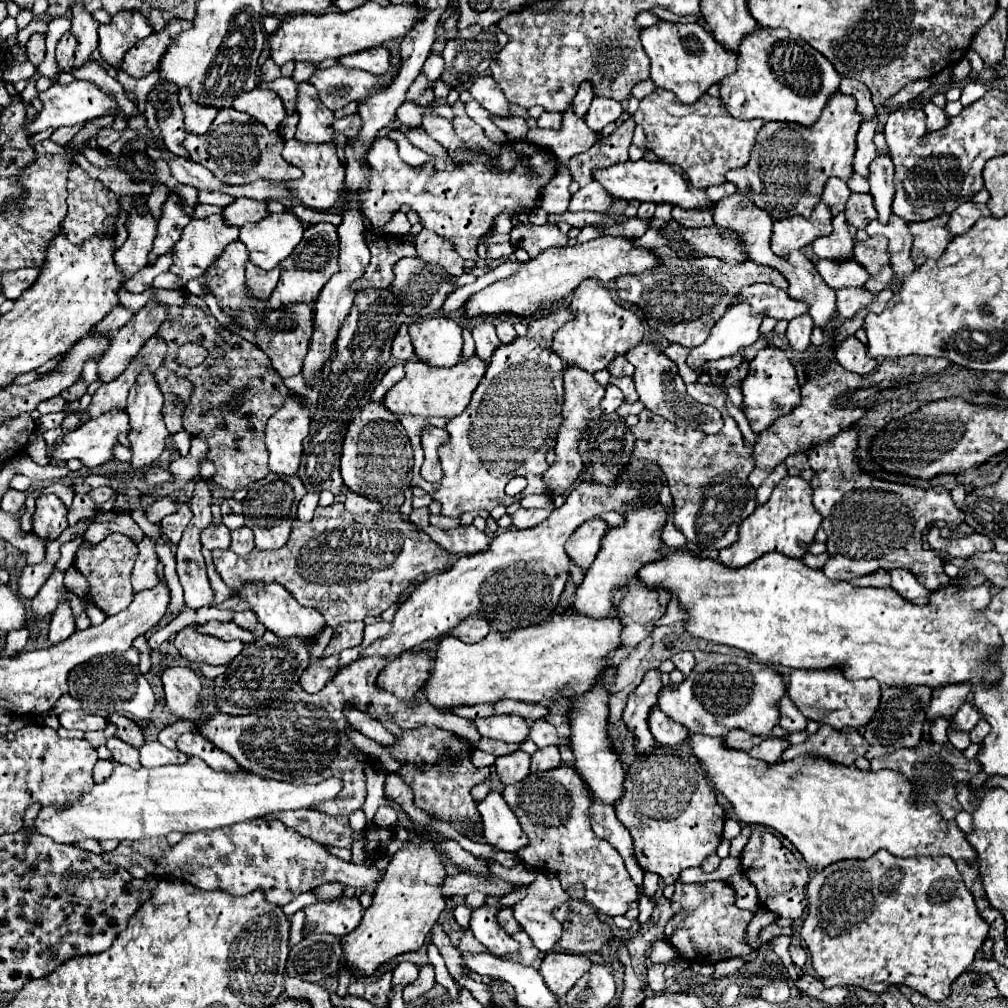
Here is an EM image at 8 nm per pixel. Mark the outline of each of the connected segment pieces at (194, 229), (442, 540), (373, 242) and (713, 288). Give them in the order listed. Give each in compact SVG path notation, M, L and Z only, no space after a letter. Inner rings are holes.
M210 215L206 219L192 219L184 233L182 233L182 239L174 245L174 251L172 251L172 269L170 273L178 275L180 279L180 285L186 287L186 283L190 279L200 279L204 275L204 271L214 263L216 257L220 257L220 253L224 251L224 247L230 243L230 241L236 241L238 239L238 227L228 227L224 225L224 219L222 215Z
M474 525L458 527L458 529L438 529L438 527L420 527L432 541L436 541L448 553L480 553L480 549L488 549L490 537L486 531L478 531Z
M378 235L376 239L368 239L368 249L372 253L372 259L360 279L356 279L350 289L362 291L362 289L386 289L392 283L392 267L398 259L416 256L412 243L404 241L402 237L394 235Z
M668 245L654 249L660 257L660 265L640 273L616 277L616 293L622 301L628 301L642 309L650 331L660 333L668 343L678 343L688 349L702 345L708 339L714 323L724 315L732 297L740 293L742 287L754 283L768 283L786 289L784 277L776 269L756 265L746 261L740 265L728 265L726 261L716 261L714 257L700 259L680 259Z

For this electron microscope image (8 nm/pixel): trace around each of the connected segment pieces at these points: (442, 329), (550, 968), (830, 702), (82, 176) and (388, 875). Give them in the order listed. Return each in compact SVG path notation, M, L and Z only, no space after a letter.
M426 317L410 325L410 339L420 361L452 367L462 361L462 329L448 317Z
M548 953L540 965L540 975L554 995L564 995L572 985L590 969L590 959L586 955L570 953Z
M828 669L828 671L792 671L790 685L788 685L788 697L792 703L800 709L800 713L806 719L826 723L832 729L852 727L862 731L876 715L880 705L882 687L876 679L860 679L860 681L848 681L840 671Z
M70 163L70 169L68 169L68 213L60 223L62 233L68 237L68 241L72 241L74 245L82 245L86 239L96 237L96 235L106 235L106 237L116 235L118 213L120 213L118 197L102 181L92 179L76 163Z
M414 833L412 839L392 855L390 865L372 897L372 905L364 911L360 925L340 939L340 963L370 977L380 965L392 961L396 955L418 951L446 907L446 897L440 887L444 879L444 855L436 849L428 833Z

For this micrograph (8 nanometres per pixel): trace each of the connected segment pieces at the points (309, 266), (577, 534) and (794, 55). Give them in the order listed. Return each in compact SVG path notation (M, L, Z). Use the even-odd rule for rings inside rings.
M316 223L304 231L300 245L292 251L292 257L280 261L280 281L272 291L270 299L266 301L266 309L282 309L288 303L314 303L328 283L328 279L338 271L338 233L336 227L330 223Z
M590 519L590 521L582 523L566 541L568 557L580 569L588 571L596 559L596 553L600 551L600 543L602 543L602 537L606 531L608 531L608 525L602 519Z
M756 29L744 37L738 53L738 69L720 83L720 97L736 119L786 121L812 127L824 105L840 87L840 75L832 63L788 29Z

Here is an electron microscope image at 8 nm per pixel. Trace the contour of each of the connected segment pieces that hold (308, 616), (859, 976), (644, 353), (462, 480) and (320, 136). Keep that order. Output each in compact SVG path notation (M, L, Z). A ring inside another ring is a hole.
M252 581L246 583L242 591L232 593L232 597L224 603L224 607L232 609L232 611L254 611L256 617L266 625L266 629L270 629L274 635L278 637L314 637L322 631L324 627L324 617L320 617L320 613L316 613L316 609L308 609L302 607L296 599L290 597L290 593L276 583L260 583L260 581Z
M876 853L872 855L868 861L840 861L834 865L828 865L826 869L818 871L810 883L808 883L808 917L802 925L802 939L806 941L806 947L810 951L812 957L812 967L816 971L816 975L820 977L824 987L862 987L868 991L876 991L876 993L884 993L888 991L888 987L896 985L906 985L912 987L914 991L922 993L924 997L932 999L932 1001L942 1001L950 995L950 985L952 981L964 973L968 969L968 965L974 961L976 953L980 951L982 943L988 937L988 923L984 919L978 917L978 909L976 909L976 901L972 897L970 891L966 891L964 881L960 871L956 869L956 863L950 857L892 857L890 853Z
M650 339L642 341L640 345L636 345L636 349L630 349L624 355L634 365L634 383L640 401L646 405L646 409L650 409L652 413L664 417L666 421L678 427L692 427L692 429L700 427L704 433L718 433L722 429L720 411L710 405L700 404L694 399L686 399L686 385L678 375L676 363L666 355L662 355L658 347L660 343L656 339Z
M560 309L558 313L552 313L548 317L534 319L528 325L526 337L518 337L512 345L500 345L494 351L492 361L490 361L482 381L478 383L476 391L472 393L472 399L462 415L458 415L454 419L432 417L430 425L442 427L450 435L448 443L444 443L442 449L438 451L438 457L440 457L440 463L444 469L444 477L438 483L428 483L420 477L420 473L414 473L412 483L420 485L432 499L442 503L444 517L460 517L462 513L474 511L474 509L512 505L514 501L520 501L528 495L544 493L542 475L548 469L546 453L550 449L554 449L554 445L556 445L556 433L562 423L562 403L564 403L562 371L566 365L560 361L560 357L556 357L556 353L552 353L552 337L558 327L556 317L562 317L562 321L570 321L572 313L570 313L570 309ZM512 477L528 479L528 487L526 487L524 495L508 497L504 493L504 487Z
M306 83L298 85L298 115L300 123L294 135L298 141L334 143L334 113L318 101L316 89Z

